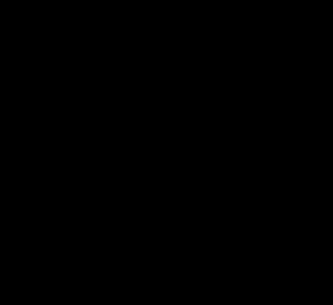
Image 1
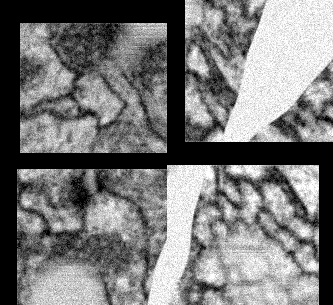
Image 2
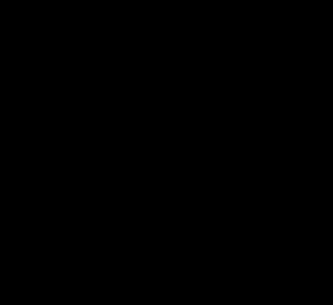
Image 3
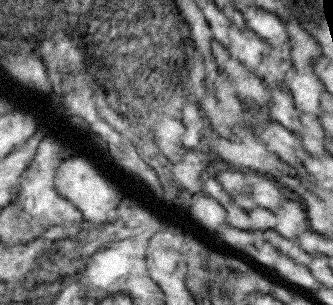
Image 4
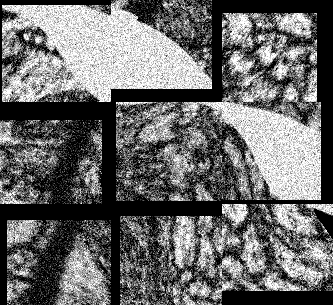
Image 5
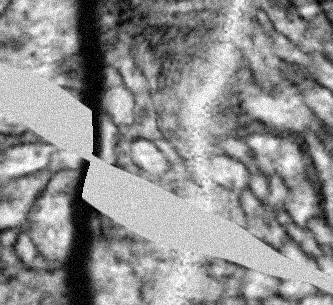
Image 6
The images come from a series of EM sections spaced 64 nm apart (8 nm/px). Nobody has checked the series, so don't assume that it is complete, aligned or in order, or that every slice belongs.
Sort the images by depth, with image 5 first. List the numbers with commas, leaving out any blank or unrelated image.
5, 4, 6, 2

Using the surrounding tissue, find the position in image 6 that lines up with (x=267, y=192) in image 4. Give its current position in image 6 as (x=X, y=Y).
(x=295, y=168)

